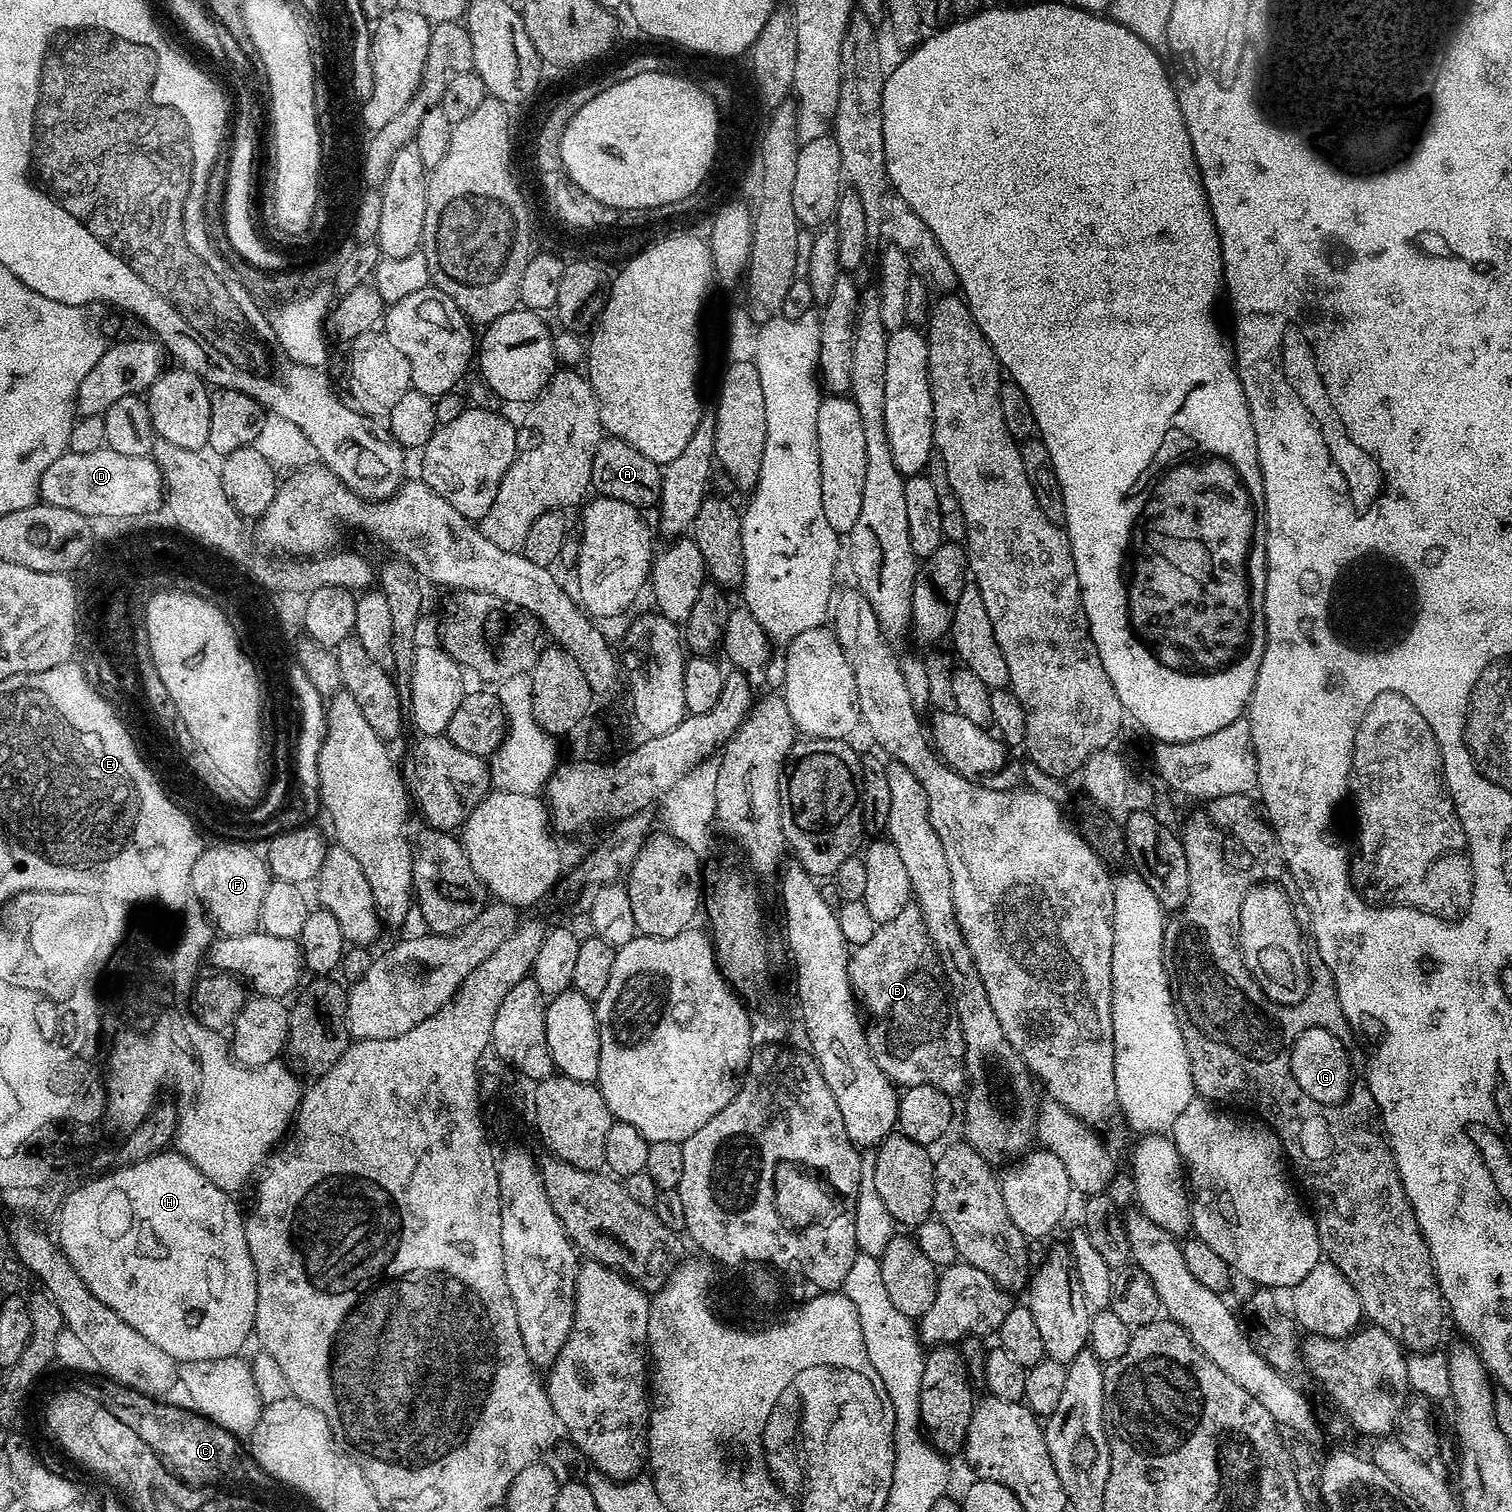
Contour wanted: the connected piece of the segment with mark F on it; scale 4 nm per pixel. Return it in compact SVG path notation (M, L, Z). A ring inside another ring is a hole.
M231 838L225 839L225 844L210 843L203 849L203 852L194 862L192 870L191 886L194 896L200 900L206 909L207 919L212 922L215 931L220 936L242 936L257 931L260 928L260 915L262 914L262 902L266 899L265 887L267 877L264 867L268 865L267 859L260 856L252 849L253 845L248 842L241 842Z

